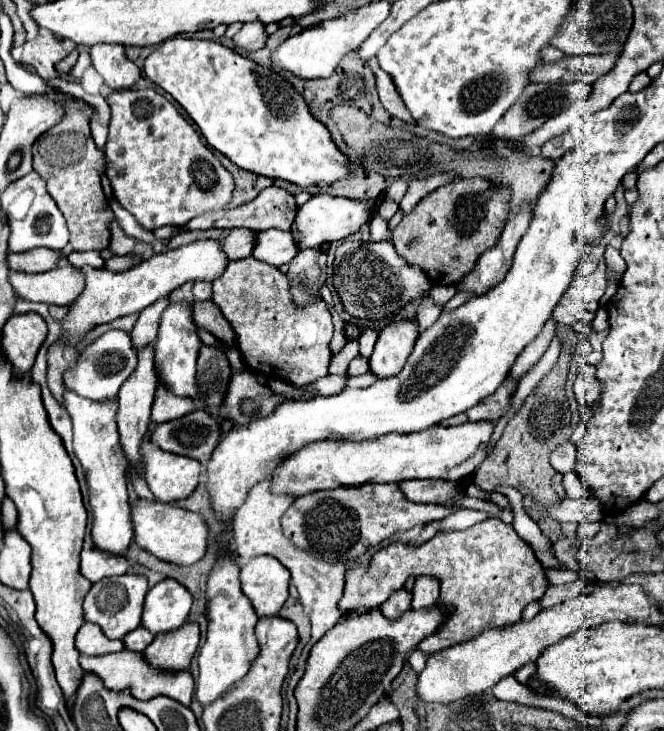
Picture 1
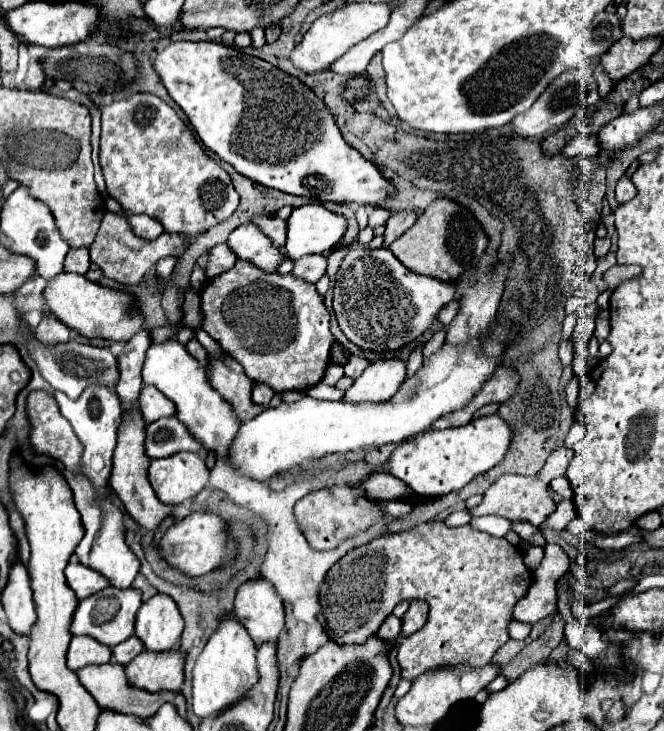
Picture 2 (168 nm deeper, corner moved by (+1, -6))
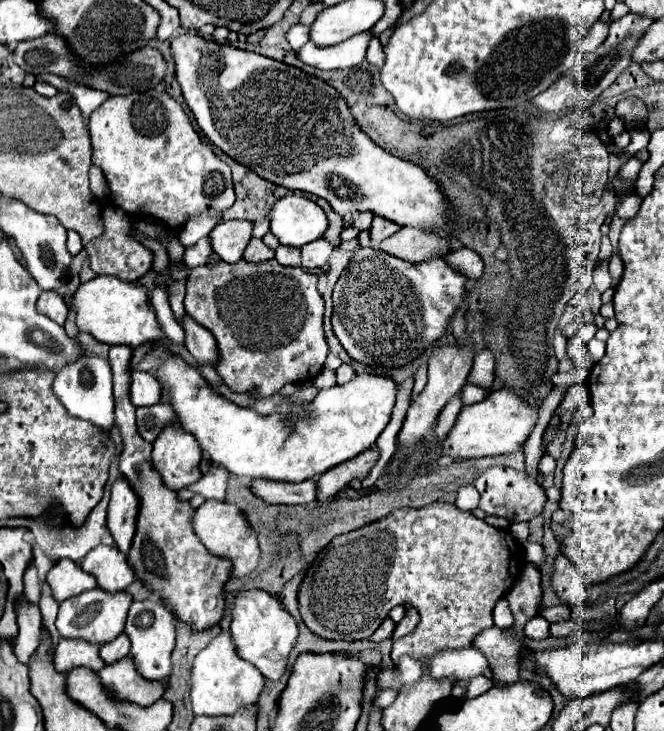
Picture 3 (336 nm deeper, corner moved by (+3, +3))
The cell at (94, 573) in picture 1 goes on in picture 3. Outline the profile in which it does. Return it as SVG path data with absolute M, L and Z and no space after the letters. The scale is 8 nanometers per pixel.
M60 559L54 563L46 575L46 583L50 587L50 595L58 603L96 587L96 579L92 579L92 575L70 559Z

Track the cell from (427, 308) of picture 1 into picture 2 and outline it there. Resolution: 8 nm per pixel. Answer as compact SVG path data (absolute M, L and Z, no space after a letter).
M418 344L410 352L410 358L408 358L408 376L412 376L420 368L420 364L422 364L422 350L424 350L424 344Z

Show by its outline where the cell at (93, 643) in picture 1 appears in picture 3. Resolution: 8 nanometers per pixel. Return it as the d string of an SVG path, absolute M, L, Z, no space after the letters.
M60 639L58 647L54 649L54 669L58 673L68 673L74 667L88 667L92 671L100 671L104 661L98 655L100 645L76 639Z

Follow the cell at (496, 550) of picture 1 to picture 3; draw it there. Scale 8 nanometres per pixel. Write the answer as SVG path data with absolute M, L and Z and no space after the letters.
M436 501L422 509L396 509L388 517L334 537L308 567L298 589L298 607L304 625L312 633L322 639L350 643L368 639L388 617L392 607L410 605L418 609L420 623L410 635L394 641L394 663L398 663L402 655L428 659L428 655L442 649L470 647L474 635L494 625L492 609L516 581L522 563L522 547L508 529L492 527L472 513Z

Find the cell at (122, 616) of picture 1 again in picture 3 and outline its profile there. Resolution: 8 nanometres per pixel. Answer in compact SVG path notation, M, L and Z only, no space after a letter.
M100 589L84 591L78 597L72 597L72 599L66 599L64 603L60 603L58 617L56 617L58 633L64 639L84 639L88 643L102 645L106 641L116 639L124 631L126 613L128 613L130 605L132 605L132 597L124 591L120 595L108 595Z

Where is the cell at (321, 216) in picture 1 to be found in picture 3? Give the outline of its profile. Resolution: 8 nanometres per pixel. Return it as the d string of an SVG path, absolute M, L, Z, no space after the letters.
M286 195L276 199L270 213L270 231L280 245L302 247L314 239L320 239L328 227L324 211L310 199L300 195Z

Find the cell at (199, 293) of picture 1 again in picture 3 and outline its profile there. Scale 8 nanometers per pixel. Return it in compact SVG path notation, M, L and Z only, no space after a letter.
M200 213L192 219L188 219L184 223L184 227L180 229L178 233L178 241L184 245L184 247L190 247L194 245L198 239L202 237L208 237L208 233L212 231L212 227L216 225L216 217L214 215L208 215L208 213Z

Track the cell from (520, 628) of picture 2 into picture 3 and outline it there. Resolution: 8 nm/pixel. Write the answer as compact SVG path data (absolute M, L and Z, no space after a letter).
M504 597L496 603L492 615L494 615L494 625L500 627L500 629L506 629L506 627L510 627L514 623L512 613L510 613L510 607L508 607L508 601Z

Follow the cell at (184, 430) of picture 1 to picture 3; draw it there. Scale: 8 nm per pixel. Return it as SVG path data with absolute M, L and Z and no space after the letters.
M156 403L150 407L138 407L136 409L136 423L140 437L152 443L156 439L156 433L170 421L176 419L176 413L168 403Z

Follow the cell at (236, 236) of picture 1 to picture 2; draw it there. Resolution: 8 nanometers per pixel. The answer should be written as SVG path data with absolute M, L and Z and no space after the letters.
M218 244L218 246L214 246L214 248L210 250L210 262L208 262L208 266L206 266L208 278L214 278L214 276L230 270L230 268L236 264L236 260L238 260L238 258L234 256L234 252L230 252L228 244Z

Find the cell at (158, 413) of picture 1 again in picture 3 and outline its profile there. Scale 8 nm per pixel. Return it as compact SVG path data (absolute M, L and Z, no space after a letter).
M132 371L130 377L130 401L134 403L134 407L148 407L148 405L156 405L160 401L160 383L156 377L152 377L150 373L142 373L142 371Z

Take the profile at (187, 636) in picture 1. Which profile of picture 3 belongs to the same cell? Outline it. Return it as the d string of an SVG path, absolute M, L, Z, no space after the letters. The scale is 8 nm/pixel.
M124 657L118 663L102 667L98 671L98 677L100 677L100 683L108 689L108 693L114 699L136 703L140 707L152 705L166 691L164 683L140 679L130 657Z

